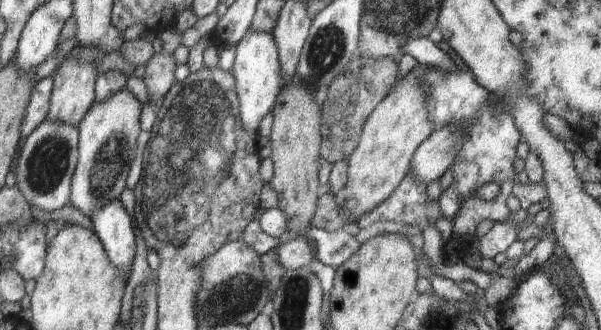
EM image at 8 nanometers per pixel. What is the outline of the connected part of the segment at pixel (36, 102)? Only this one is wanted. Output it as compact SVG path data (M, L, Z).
M51 76L40 79L32 94L30 95L30 102L26 109L26 114L22 119L22 126L20 127L21 134L28 136L46 120L48 110L50 110L50 97L52 96L53 78Z

